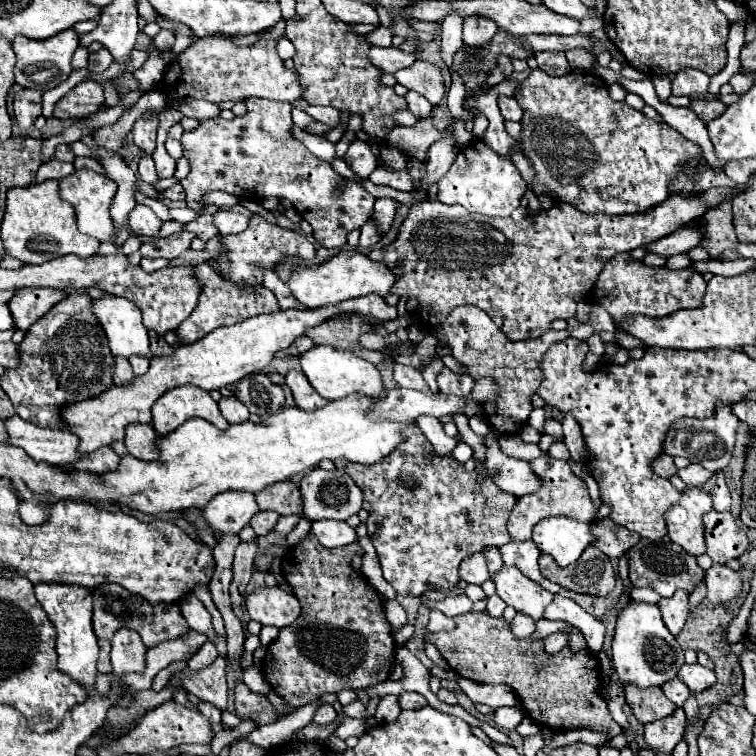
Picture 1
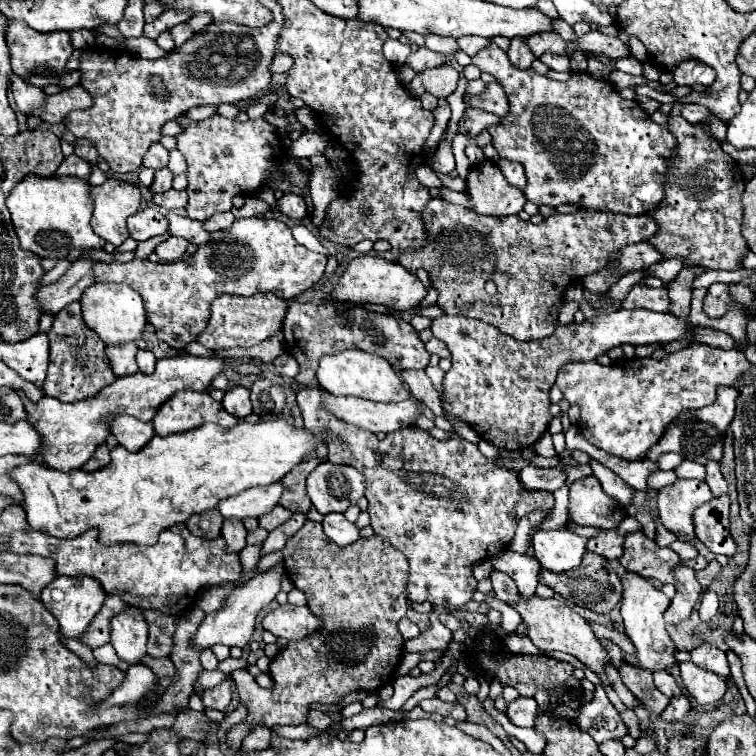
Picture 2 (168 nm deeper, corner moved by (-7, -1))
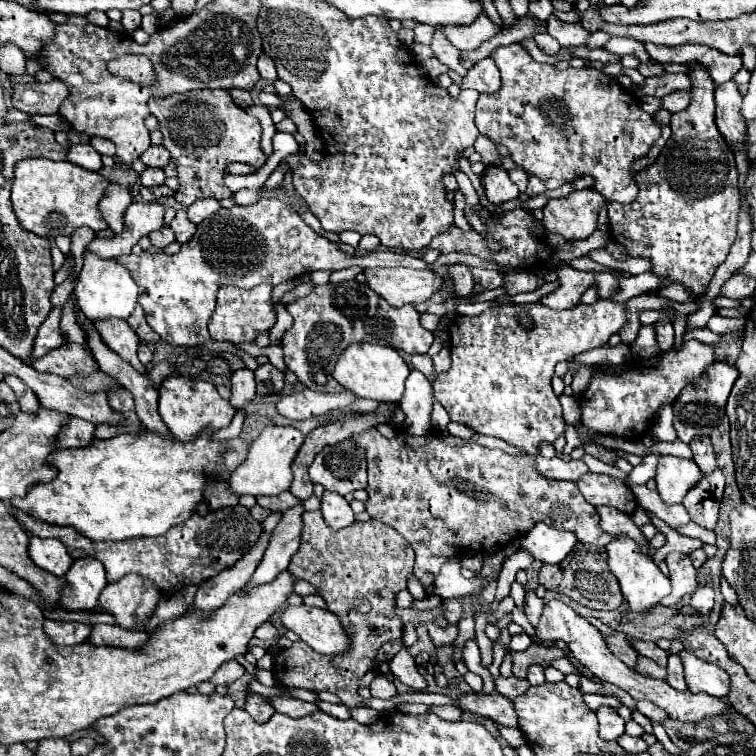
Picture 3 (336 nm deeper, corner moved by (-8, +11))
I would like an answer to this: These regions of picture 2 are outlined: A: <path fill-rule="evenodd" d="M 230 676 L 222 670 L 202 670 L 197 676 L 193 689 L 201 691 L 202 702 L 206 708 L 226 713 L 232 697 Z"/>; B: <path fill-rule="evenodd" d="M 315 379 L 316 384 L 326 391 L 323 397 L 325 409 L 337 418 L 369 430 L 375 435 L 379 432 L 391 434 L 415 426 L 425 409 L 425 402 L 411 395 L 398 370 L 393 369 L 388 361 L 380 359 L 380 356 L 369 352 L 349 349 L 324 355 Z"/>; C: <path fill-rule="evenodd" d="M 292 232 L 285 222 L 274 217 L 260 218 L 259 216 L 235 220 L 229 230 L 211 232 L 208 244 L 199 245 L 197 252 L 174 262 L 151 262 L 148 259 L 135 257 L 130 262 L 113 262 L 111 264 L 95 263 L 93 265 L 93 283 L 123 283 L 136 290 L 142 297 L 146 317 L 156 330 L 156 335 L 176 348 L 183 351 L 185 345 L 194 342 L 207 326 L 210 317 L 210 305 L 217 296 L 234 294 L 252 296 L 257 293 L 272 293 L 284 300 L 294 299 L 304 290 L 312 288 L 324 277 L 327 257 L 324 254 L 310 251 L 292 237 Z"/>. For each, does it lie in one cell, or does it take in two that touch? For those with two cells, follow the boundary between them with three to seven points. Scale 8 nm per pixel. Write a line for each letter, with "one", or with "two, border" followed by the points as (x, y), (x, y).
A: two, border (229, 678), (217, 686), (202, 692)
B: two, border (326, 392), (333, 395), (354, 395), (378, 402), (400, 401), (411, 396)
C: one

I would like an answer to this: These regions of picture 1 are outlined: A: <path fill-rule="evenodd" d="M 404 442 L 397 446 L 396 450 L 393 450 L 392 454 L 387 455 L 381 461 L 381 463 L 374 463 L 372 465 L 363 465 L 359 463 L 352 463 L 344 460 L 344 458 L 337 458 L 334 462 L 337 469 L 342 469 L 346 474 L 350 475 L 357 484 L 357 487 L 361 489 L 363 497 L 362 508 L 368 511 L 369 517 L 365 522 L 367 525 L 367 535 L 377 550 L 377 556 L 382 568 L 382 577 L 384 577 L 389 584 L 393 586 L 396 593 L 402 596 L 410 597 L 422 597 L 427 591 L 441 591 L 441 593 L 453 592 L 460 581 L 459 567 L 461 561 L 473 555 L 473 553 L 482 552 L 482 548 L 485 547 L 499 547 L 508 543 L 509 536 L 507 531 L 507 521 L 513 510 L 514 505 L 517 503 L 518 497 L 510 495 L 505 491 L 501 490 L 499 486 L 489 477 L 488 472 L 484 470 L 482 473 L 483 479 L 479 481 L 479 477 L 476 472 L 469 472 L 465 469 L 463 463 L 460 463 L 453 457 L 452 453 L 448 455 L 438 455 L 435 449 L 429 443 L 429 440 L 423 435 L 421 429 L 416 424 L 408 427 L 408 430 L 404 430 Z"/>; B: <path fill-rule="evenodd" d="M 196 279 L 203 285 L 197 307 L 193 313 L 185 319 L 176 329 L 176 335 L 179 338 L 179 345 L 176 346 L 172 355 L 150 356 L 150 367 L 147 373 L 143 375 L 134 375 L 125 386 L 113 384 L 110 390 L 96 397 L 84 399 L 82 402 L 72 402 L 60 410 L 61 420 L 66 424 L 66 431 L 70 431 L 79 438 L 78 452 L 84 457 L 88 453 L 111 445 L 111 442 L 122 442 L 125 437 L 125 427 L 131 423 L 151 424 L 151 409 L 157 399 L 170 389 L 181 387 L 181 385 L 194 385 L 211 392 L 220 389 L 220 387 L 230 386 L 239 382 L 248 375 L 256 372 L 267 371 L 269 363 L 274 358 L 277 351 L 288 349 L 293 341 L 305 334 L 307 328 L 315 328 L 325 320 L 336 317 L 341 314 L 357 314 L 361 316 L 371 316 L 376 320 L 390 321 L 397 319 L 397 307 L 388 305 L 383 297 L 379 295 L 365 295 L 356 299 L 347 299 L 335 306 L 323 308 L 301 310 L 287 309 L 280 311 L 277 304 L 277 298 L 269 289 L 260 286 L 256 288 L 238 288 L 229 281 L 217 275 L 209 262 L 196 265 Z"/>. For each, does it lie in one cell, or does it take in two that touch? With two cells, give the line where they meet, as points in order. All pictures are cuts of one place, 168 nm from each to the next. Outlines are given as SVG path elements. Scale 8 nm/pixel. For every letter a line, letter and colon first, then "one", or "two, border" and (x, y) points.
A: one
B: two, border (279, 310), (256, 314), (235, 324), (219, 326), (193, 342), (179, 344)

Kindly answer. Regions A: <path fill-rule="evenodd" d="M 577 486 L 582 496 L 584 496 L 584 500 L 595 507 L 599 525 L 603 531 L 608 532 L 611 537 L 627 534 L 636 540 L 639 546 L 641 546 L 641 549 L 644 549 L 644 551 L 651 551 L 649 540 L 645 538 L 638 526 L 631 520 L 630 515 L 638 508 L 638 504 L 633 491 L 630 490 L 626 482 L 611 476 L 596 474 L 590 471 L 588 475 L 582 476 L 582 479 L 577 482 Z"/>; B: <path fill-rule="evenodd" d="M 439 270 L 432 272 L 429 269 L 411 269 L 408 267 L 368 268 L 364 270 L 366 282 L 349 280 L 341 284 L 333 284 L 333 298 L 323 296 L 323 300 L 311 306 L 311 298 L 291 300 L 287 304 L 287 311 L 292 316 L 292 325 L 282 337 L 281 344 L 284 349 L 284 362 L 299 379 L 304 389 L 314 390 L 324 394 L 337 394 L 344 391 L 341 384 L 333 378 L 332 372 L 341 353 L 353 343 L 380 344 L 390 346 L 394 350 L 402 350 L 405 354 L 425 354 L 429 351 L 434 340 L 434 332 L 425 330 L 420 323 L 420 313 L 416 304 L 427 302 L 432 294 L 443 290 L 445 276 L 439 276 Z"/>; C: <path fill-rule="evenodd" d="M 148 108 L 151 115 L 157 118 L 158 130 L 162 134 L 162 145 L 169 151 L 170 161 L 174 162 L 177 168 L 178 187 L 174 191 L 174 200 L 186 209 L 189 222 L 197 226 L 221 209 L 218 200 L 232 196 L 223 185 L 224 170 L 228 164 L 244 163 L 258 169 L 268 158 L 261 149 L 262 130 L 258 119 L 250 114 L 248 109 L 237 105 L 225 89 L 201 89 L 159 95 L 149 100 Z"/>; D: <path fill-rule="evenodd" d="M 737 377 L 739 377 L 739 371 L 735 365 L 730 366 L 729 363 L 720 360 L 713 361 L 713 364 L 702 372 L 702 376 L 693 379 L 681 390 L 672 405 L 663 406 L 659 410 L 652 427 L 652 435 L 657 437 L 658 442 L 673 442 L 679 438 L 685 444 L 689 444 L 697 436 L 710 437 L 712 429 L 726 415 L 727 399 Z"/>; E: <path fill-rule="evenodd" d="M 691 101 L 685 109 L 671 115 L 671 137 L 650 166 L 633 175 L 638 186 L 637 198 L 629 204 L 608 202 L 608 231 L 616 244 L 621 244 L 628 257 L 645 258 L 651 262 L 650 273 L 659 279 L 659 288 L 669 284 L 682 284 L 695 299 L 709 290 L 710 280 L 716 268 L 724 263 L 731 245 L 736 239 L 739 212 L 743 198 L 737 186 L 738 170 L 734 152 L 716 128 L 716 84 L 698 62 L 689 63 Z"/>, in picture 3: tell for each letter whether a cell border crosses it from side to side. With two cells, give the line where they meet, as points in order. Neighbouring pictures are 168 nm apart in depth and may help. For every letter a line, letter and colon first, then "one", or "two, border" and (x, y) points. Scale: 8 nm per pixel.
A: two, border (595, 507), (601, 504), (611, 505), (629, 515)
B: two, border (366, 281), (376, 293), (389, 303), (396, 306), (404, 303), (412, 303), (414, 305)
C: two, border (217, 200), (213, 197), (201, 198), (193, 201), (185, 208)
D: two, border (672, 405), (672, 423), (677, 437)
E: one

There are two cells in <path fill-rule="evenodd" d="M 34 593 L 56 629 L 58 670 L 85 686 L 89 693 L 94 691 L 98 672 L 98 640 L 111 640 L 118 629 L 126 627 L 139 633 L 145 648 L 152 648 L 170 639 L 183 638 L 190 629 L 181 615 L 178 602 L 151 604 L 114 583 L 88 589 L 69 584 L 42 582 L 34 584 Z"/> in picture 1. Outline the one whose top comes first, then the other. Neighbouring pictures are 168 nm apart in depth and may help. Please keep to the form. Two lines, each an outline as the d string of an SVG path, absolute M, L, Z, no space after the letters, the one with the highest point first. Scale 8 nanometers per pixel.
M42 582L34 584L34 593L56 629L58 670L63 671L69 678L82 684L89 693L92 693L98 672L96 665L100 651L92 626L94 602L92 589L69 586L69 584Z
M114 583L98 585L92 589L92 596L94 601L92 626L97 640L111 640L118 629L126 627L139 633L145 648L152 648L170 639L183 638L190 629L181 615L178 602L151 604Z

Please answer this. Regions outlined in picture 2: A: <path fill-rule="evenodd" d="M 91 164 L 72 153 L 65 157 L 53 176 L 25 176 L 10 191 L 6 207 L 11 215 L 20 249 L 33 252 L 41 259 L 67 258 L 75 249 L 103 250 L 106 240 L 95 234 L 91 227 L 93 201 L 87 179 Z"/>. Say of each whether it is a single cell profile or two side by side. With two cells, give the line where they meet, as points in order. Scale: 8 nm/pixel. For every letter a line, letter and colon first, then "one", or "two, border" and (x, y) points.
A: two, border (53, 176), (70, 175), (86, 180)

